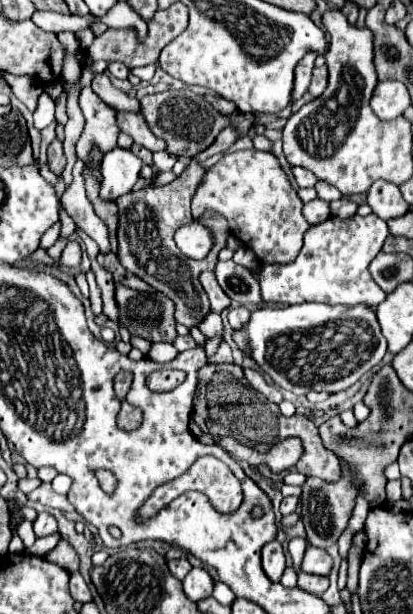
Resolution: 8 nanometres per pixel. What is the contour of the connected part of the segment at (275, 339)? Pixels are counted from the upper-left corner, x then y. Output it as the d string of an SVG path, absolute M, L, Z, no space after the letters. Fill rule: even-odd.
M304 302L298 306L260 308L252 312L250 322L242 328L242 338L250 350L254 362L266 372L280 388L304 396L310 390L316 392L340 392L360 380L370 368L374 368L386 354L386 338L380 332L376 312L370 306L330 306L318 302Z

